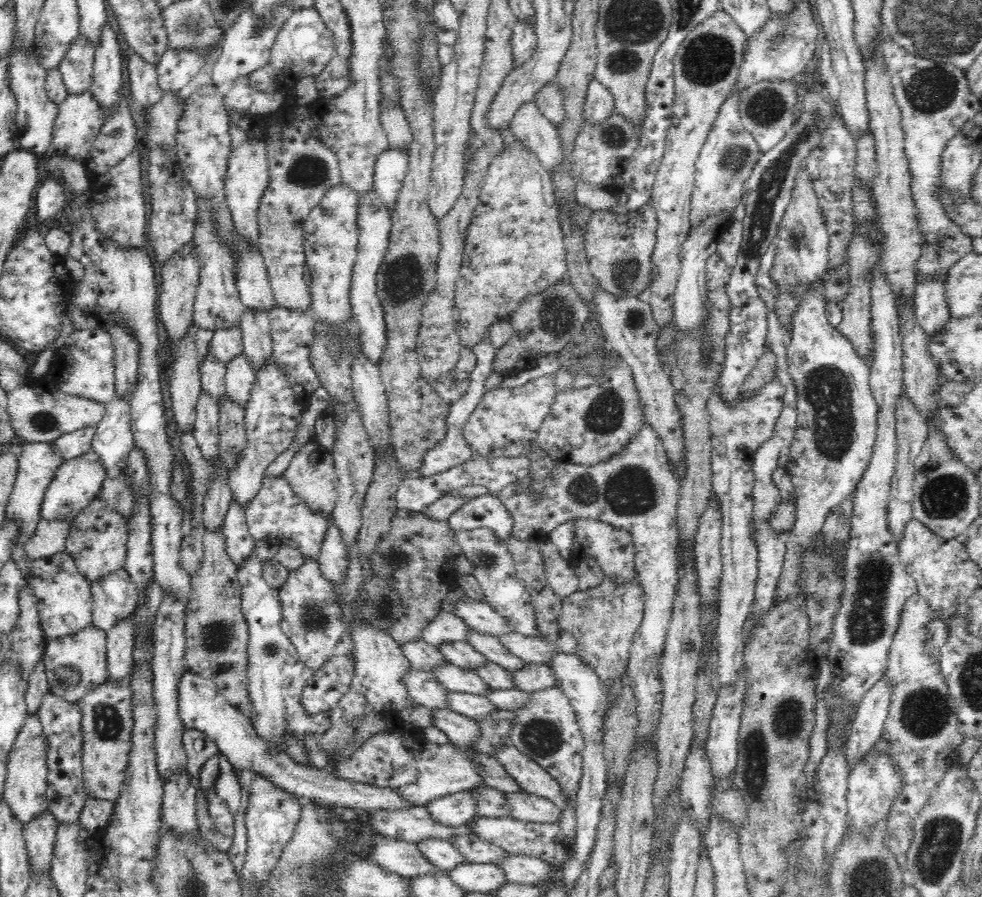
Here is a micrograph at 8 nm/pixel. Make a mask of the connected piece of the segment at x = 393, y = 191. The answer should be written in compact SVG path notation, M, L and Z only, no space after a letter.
M388 148L382 152L374 163L374 188L383 206L394 214L398 204L398 192L406 178L409 154L396 148Z

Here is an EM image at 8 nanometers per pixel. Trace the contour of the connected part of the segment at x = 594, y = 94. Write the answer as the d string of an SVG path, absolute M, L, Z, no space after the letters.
M596 77L587 86L587 95L583 104L585 124L599 125L615 110L615 100L611 92Z

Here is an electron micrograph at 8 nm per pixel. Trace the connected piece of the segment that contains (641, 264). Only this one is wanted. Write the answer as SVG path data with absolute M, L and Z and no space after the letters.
M651 202L626 215L610 216L606 211L592 212L585 231L585 251L592 275L602 290L619 298L640 298L640 294L651 287L650 273L654 268L652 254L657 239L656 232L658 216Z

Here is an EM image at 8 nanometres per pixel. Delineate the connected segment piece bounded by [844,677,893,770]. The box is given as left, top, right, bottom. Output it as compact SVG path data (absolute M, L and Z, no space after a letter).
M886 677L878 680L873 688L864 694L856 716L852 720L852 730L846 742L845 758L849 769L854 768L867 752L882 738L885 720L891 704L892 686Z

